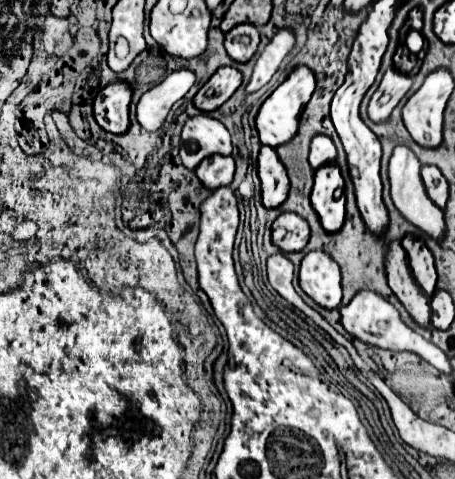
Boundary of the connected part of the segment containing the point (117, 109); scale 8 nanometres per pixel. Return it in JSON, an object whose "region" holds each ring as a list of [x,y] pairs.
{"region":[[[114,82],[98,92],[94,100],[94,118],[96,122],[112,134],[124,134],[130,128],[128,106],[132,90],[126,82]]]}

